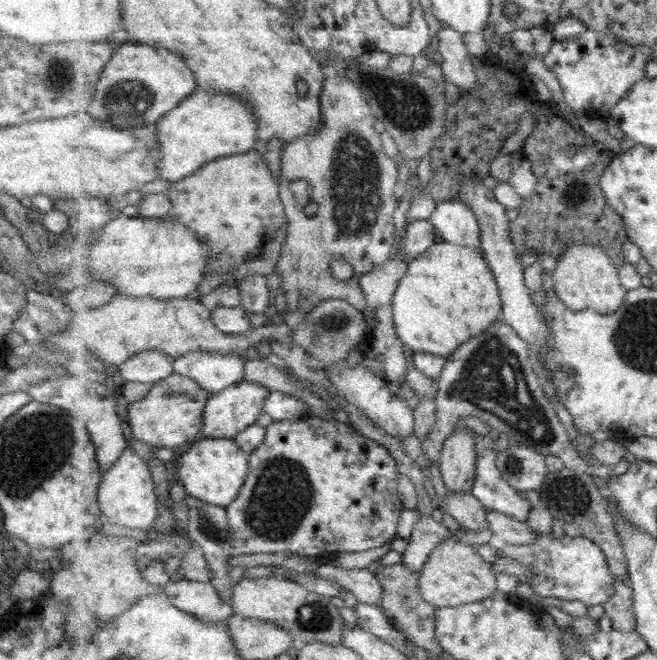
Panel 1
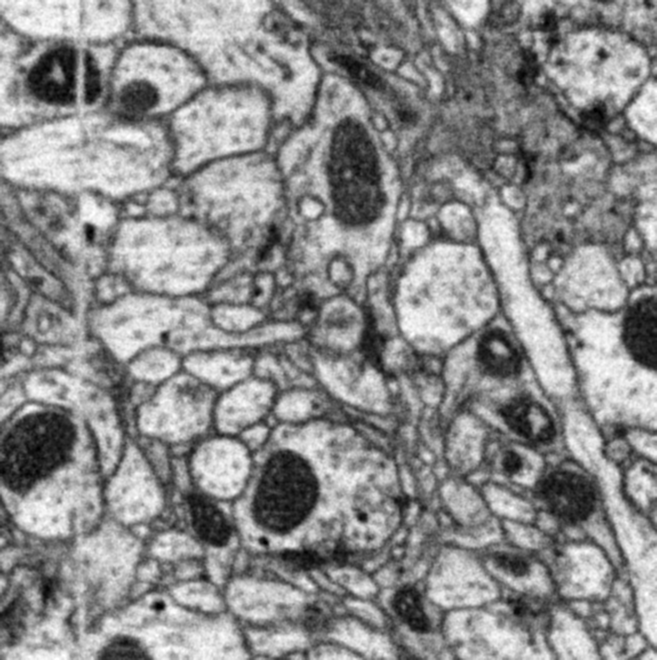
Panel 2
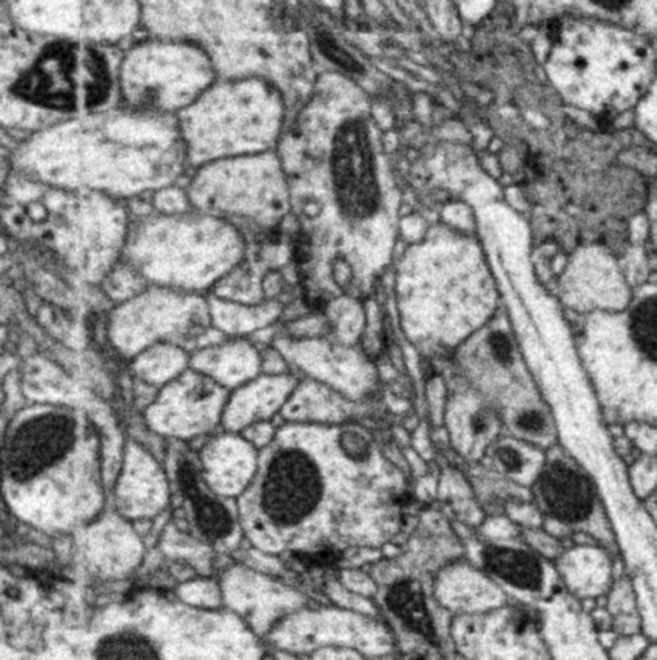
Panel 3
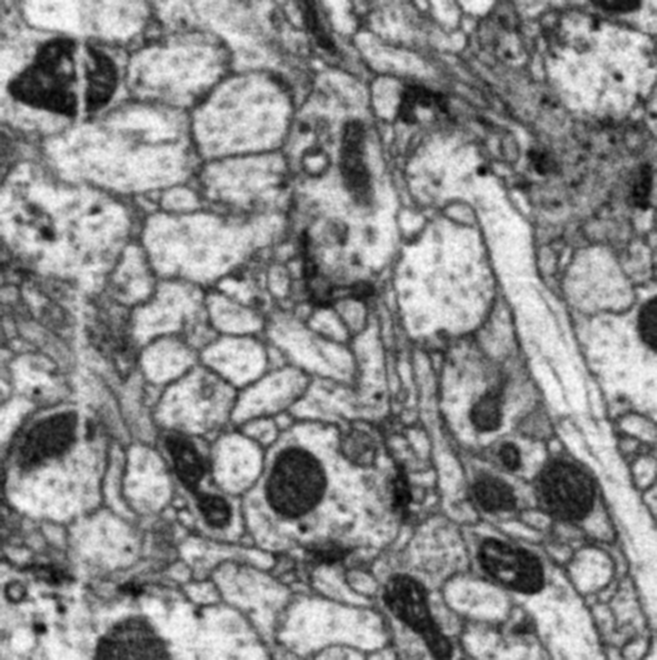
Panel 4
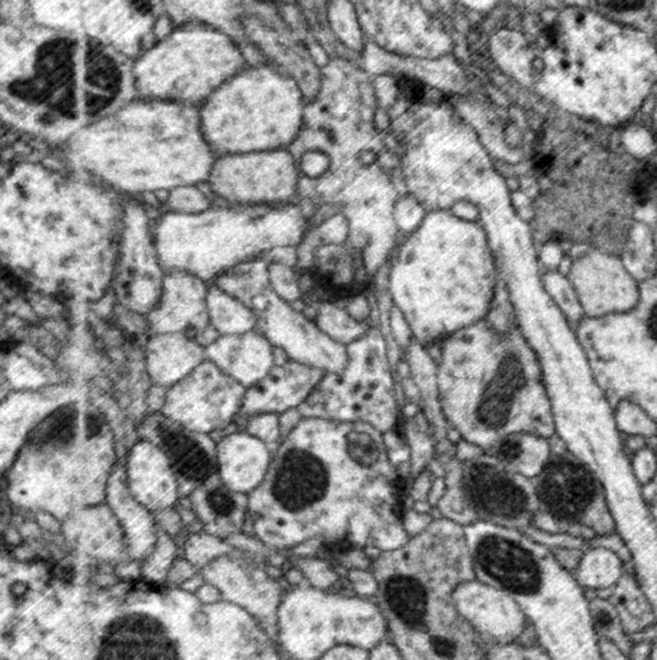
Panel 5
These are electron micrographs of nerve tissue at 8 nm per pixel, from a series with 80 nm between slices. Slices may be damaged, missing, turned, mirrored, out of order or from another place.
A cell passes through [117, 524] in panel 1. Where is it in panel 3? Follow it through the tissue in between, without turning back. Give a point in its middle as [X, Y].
[143, 492]

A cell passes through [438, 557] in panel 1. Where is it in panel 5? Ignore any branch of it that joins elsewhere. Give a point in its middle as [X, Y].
[493, 612]

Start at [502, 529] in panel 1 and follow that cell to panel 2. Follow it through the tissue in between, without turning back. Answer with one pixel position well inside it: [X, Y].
[530, 538]

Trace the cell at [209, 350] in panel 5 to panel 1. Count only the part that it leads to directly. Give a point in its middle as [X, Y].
[215, 372]

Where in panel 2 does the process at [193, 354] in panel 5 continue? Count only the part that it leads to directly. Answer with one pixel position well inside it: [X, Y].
[154, 366]

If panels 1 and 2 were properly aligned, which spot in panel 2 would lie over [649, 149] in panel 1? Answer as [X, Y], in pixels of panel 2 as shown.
[649, 149]

